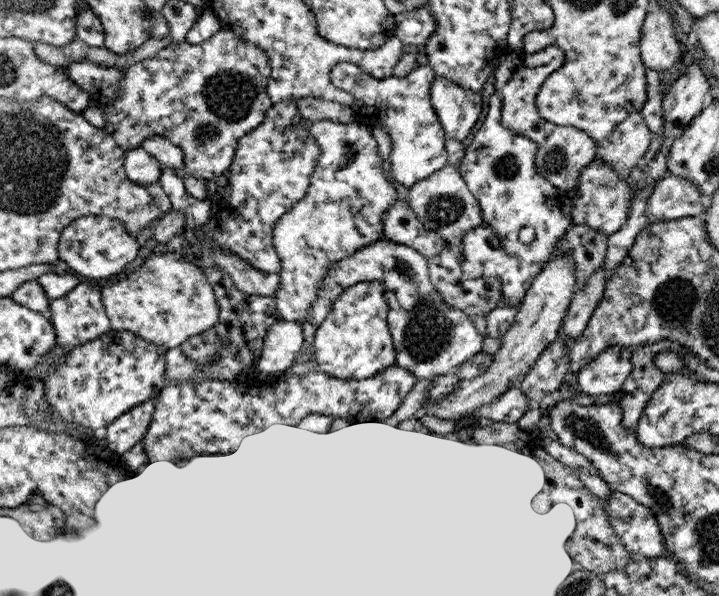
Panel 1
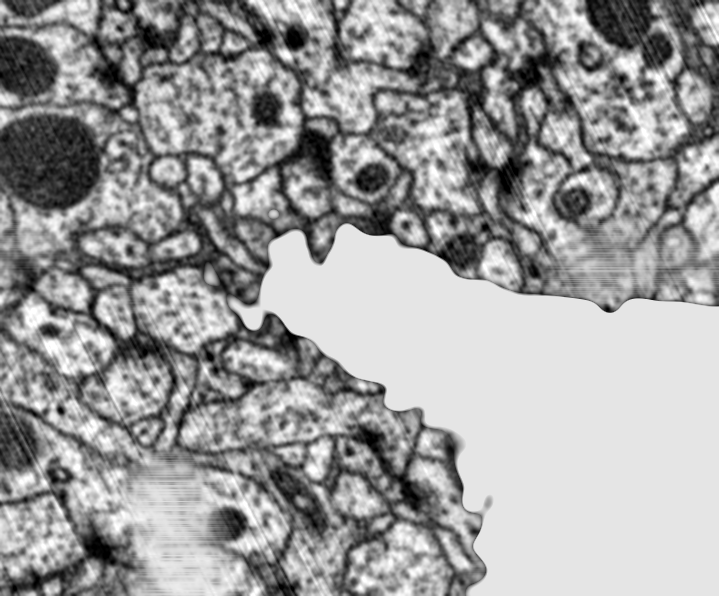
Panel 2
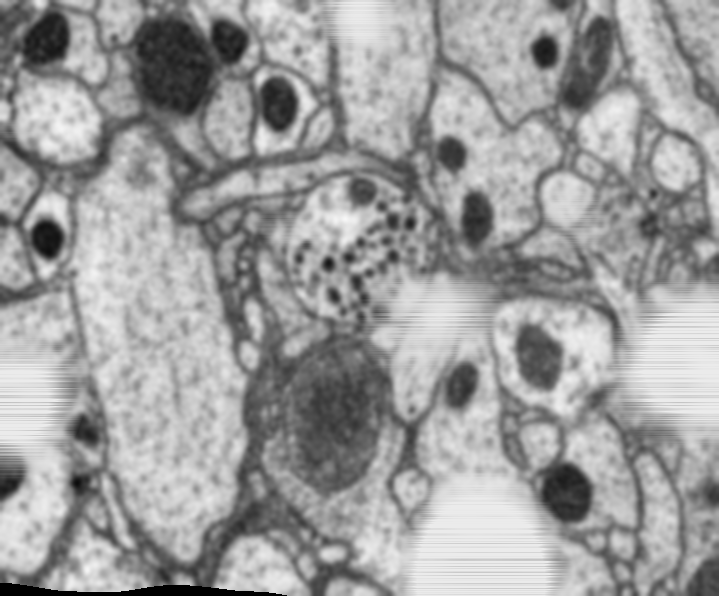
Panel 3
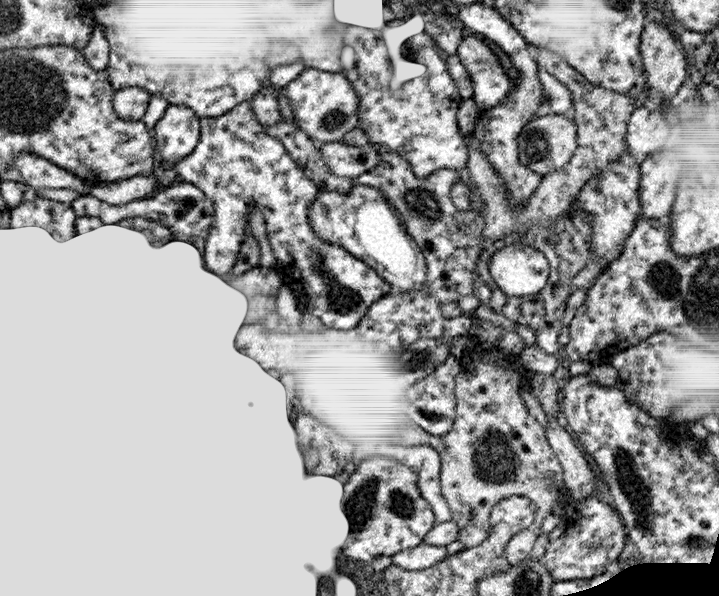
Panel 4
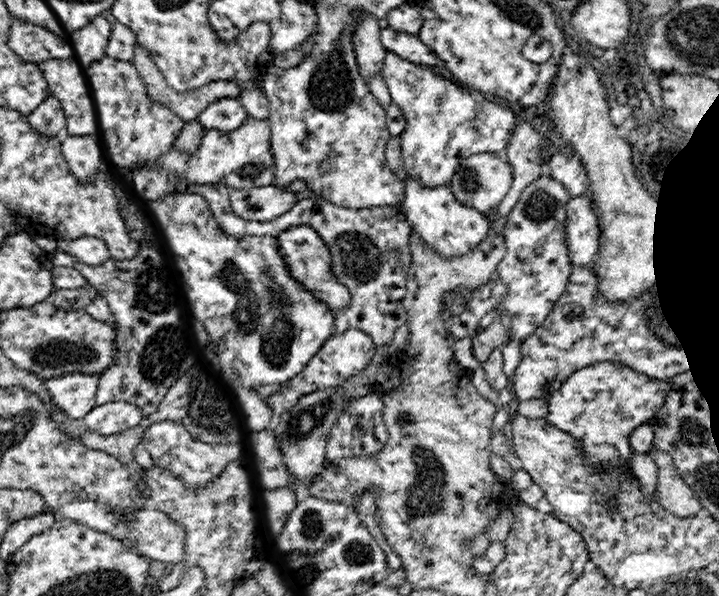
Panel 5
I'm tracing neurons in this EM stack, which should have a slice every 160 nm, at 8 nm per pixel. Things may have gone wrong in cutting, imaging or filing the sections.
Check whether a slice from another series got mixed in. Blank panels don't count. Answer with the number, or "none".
3

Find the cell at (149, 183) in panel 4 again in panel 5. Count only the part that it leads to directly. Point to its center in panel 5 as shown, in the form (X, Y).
(93, 251)

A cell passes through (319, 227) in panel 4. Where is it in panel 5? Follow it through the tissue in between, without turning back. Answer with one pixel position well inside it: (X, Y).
(306, 254)

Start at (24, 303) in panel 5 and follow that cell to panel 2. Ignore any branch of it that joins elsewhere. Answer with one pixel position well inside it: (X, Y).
(70, 291)

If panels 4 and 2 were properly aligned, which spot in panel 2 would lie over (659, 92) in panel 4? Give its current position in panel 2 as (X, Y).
(689, 158)

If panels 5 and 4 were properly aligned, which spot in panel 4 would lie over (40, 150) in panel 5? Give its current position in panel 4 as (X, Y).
(85, 101)

